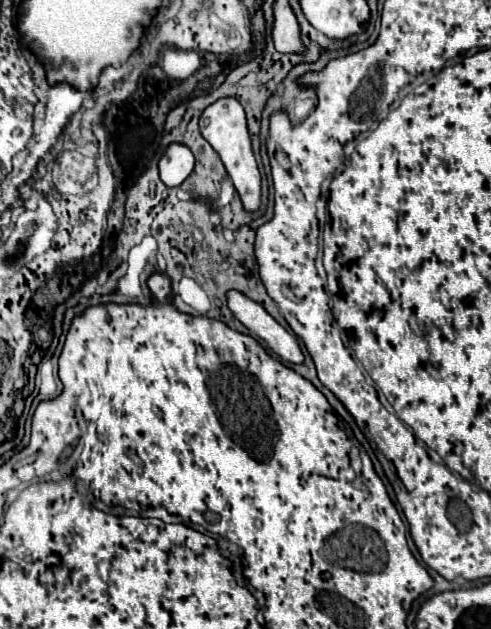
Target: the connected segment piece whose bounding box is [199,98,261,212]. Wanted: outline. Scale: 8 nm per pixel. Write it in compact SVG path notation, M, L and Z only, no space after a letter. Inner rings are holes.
M219 98L217 102L209 104L199 120L199 128L203 138L217 150L217 154L221 156L227 174L233 178L237 194L245 206L245 210L257 210L259 208L259 196L261 196L261 176L259 176L259 168L251 150L251 138L247 132L247 118L245 118L245 110L239 104L237 98Z

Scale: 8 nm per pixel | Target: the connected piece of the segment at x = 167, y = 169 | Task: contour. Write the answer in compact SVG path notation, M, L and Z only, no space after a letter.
M169 144L165 154L159 158L159 176L167 186L179 186L195 166L193 152L185 144Z

